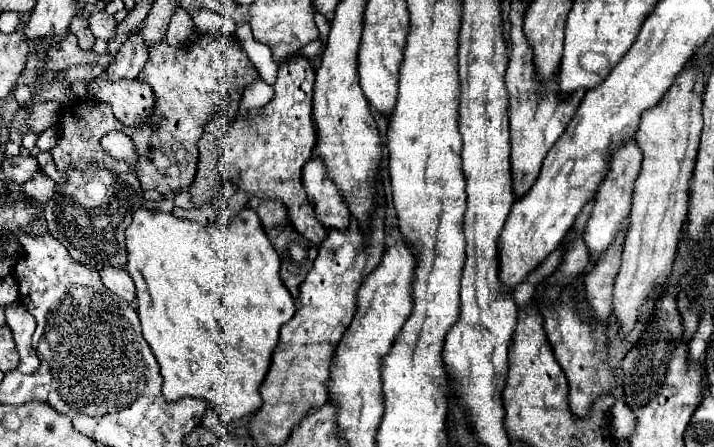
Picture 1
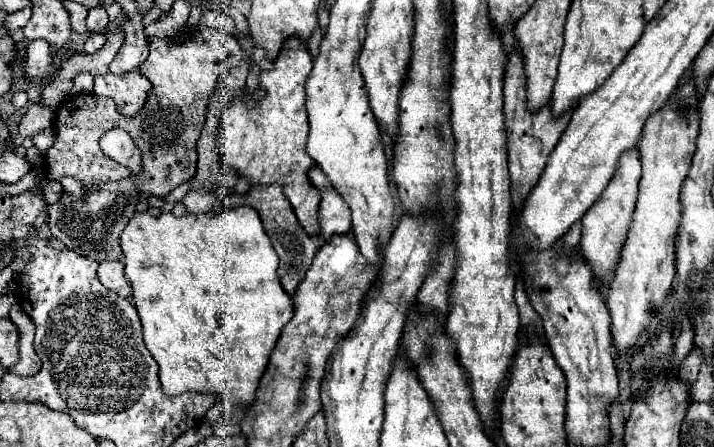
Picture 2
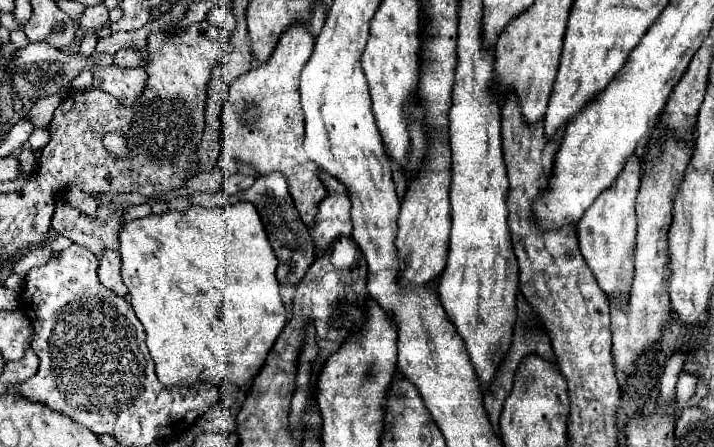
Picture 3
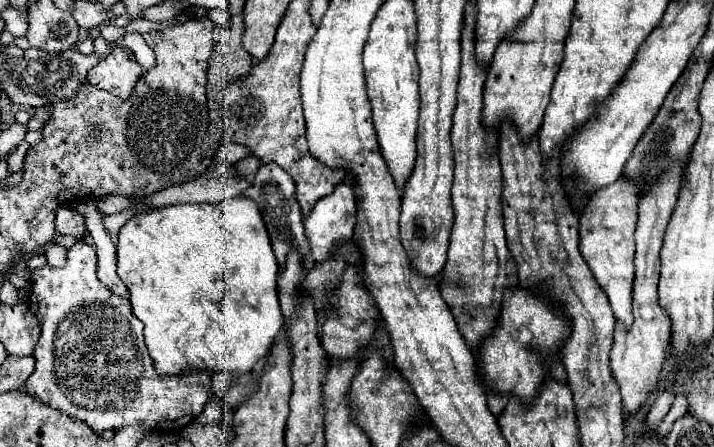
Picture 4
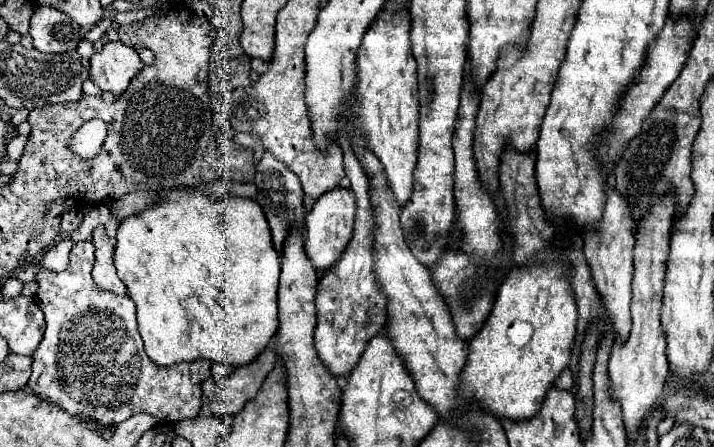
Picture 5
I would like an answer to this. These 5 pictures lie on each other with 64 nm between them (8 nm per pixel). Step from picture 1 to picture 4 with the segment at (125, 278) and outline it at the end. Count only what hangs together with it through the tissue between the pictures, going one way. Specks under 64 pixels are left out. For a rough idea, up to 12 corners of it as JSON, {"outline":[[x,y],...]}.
{"outline":[[78,202],[98,252],[98,278],[114,294],[128,290],[116,274],[116,246],[96,204]]}

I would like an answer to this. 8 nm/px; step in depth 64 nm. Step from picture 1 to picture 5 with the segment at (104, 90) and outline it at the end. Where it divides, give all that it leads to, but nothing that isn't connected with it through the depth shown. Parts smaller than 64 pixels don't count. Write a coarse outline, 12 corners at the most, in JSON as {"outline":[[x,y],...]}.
{"outline":[[108,42],[90,58],[90,80],[124,94],[144,68],[134,48]]}

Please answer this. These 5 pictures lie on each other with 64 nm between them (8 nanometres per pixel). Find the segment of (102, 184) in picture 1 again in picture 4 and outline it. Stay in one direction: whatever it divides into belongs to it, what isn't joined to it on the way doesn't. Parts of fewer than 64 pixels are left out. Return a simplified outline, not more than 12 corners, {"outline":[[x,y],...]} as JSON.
{"outline":[[60,206],[56,230],[78,240],[88,238],[84,218],[74,208]]}

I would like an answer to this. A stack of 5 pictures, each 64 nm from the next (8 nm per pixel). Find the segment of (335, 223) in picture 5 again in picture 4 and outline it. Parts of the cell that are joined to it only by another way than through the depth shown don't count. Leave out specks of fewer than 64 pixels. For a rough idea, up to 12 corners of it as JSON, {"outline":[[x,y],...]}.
{"outline":[[340,182],[304,218],[312,260],[352,240],[354,190]]}

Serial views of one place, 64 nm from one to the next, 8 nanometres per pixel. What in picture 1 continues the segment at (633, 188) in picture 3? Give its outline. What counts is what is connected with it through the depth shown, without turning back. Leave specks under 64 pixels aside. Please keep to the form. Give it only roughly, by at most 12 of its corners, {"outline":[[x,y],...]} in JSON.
{"outline":[[642,150],[612,152],[584,230],[596,262],[630,216]]}

